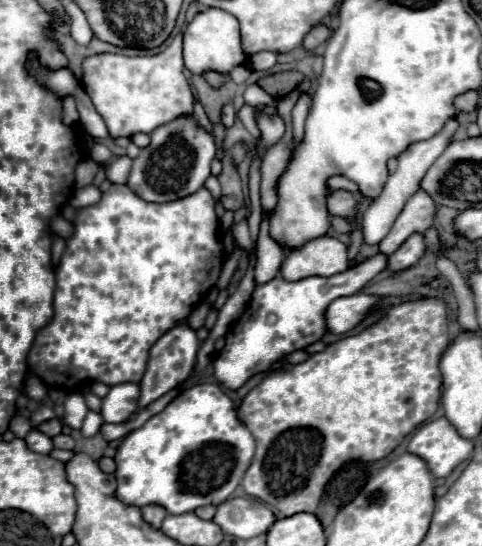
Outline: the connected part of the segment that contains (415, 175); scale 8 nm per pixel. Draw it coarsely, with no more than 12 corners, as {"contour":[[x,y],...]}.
{"contour":[[458,120],[398,156],[382,194],[368,206],[364,240],[388,234],[432,162],[446,150]]}

